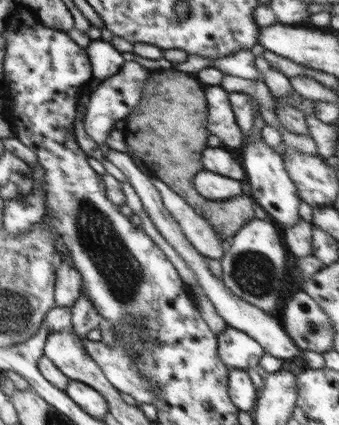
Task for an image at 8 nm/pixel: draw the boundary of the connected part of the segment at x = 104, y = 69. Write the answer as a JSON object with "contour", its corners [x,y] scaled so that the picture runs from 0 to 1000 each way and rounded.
{"contour":[[[301,92],[268,94],[254,118],[277,186],[316,186],[348,172],[372,146],[354,120]]]}

